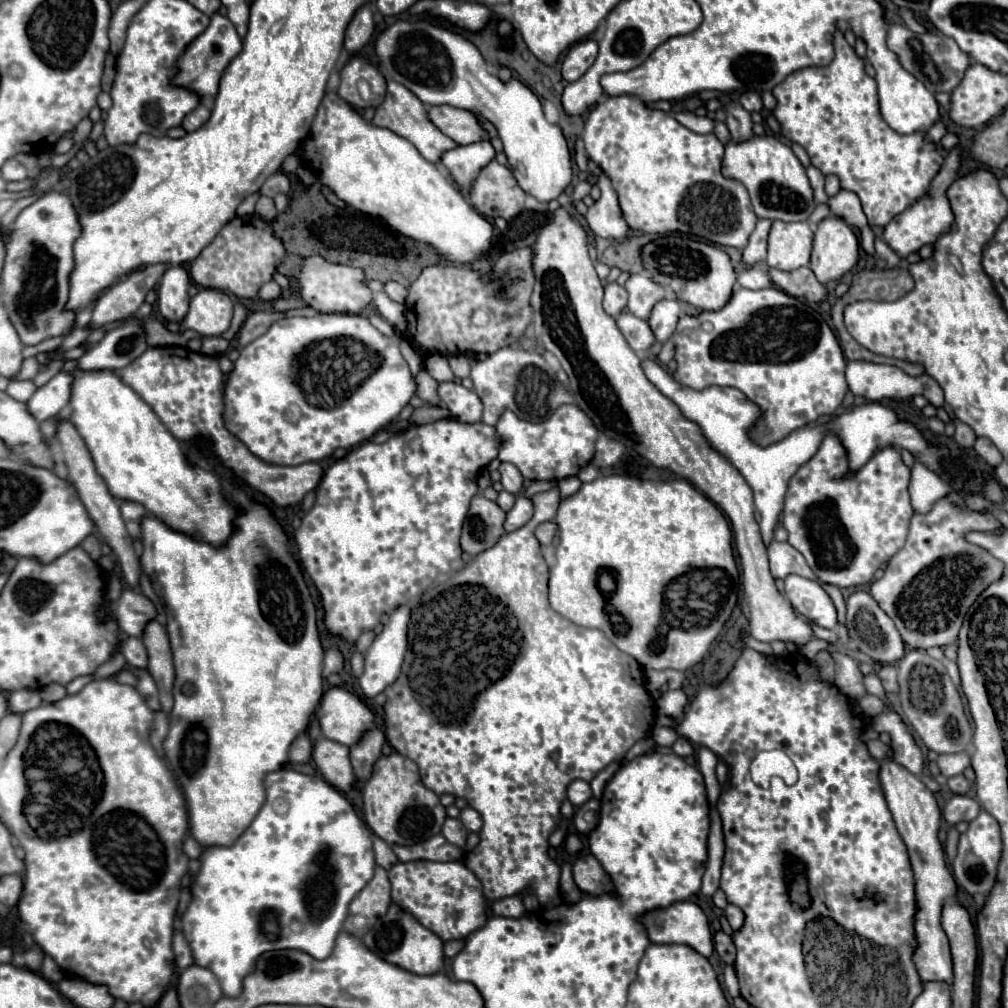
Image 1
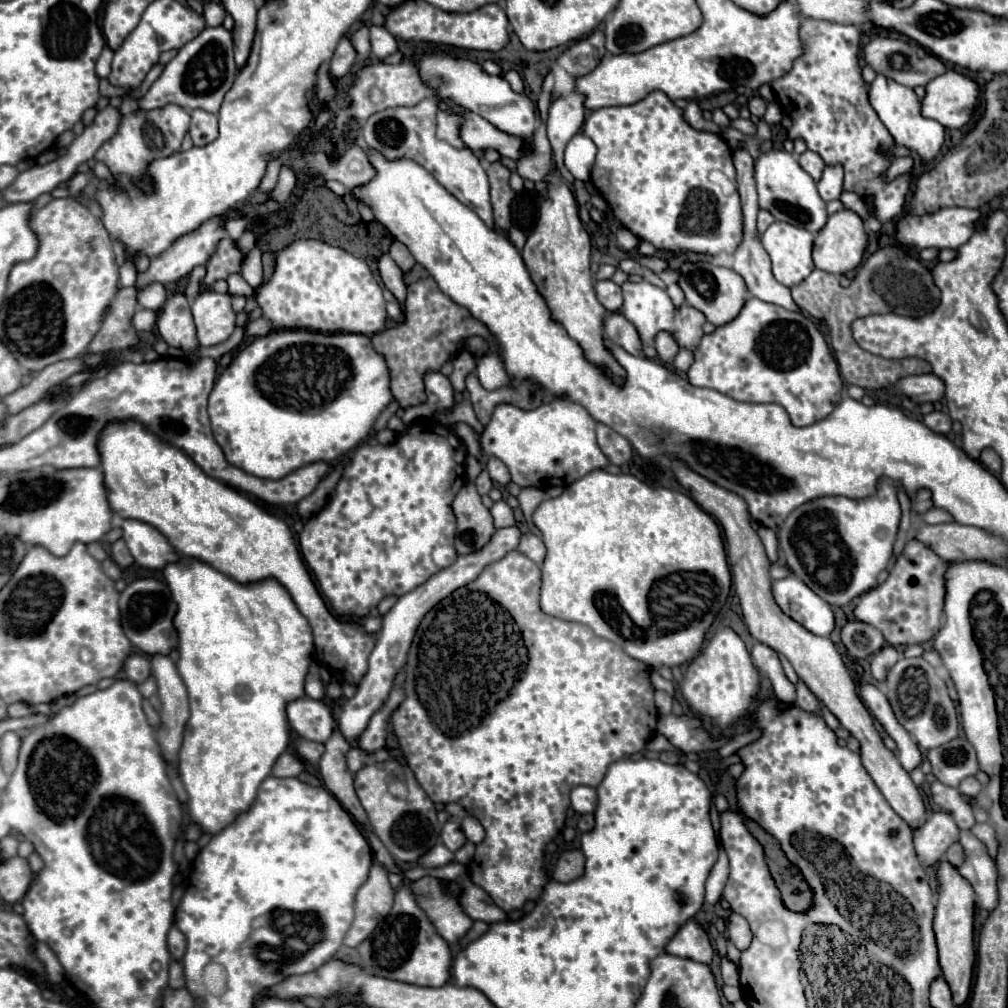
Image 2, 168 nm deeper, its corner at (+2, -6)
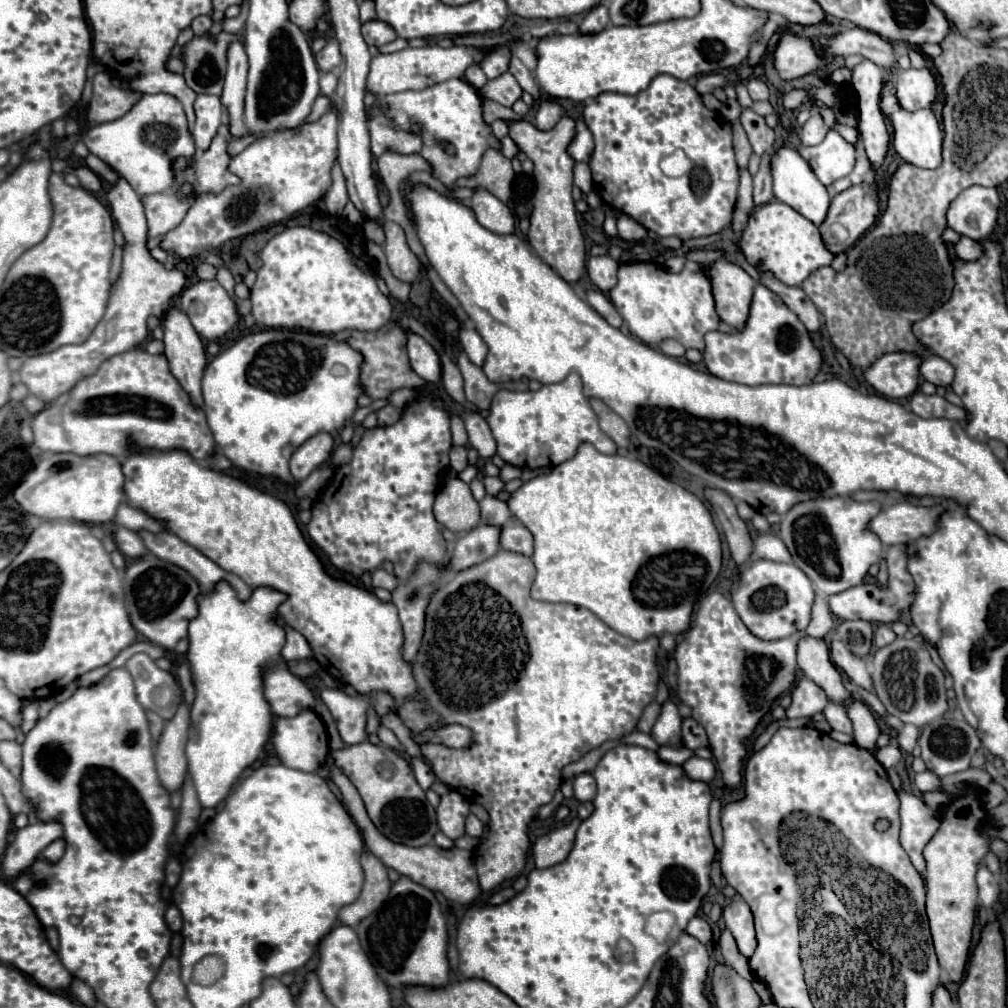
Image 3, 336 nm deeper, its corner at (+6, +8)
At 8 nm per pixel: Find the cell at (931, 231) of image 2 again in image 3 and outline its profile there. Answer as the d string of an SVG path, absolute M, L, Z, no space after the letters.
M973 185L965 189L949 207L947 221L957 233L971 237L975 241L985 241L999 215L999 193L995 187Z

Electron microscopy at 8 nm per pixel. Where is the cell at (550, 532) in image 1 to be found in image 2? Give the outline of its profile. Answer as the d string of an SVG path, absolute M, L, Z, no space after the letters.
M525 533L521 537L521 543L519 543L517 549L521 553L525 553L529 559L533 559L537 565L541 565L543 559L545 559L545 543L543 543L541 537L537 537L533 533Z

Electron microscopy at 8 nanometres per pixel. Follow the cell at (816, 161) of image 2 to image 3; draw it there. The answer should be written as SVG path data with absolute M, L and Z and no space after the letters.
M811 109L811 117L807 119L807 123L801 129L801 143L803 145L817 145L823 141L827 131L829 131L829 127L825 125L821 113L817 109Z

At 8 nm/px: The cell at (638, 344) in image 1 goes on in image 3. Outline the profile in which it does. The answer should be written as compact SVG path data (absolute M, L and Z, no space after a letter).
M587 291L587 299L585 299L611 327L621 327L623 319L617 313L617 309L613 307L613 303L605 297L603 291Z

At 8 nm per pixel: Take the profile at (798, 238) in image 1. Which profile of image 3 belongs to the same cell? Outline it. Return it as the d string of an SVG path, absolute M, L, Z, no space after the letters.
M769 201L751 211L739 239L739 249L747 263L753 265L759 273L769 271L775 279L789 287L801 287L813 271L831 265L833 261L833 253L825 249L819 229L793 207L781 201Z

